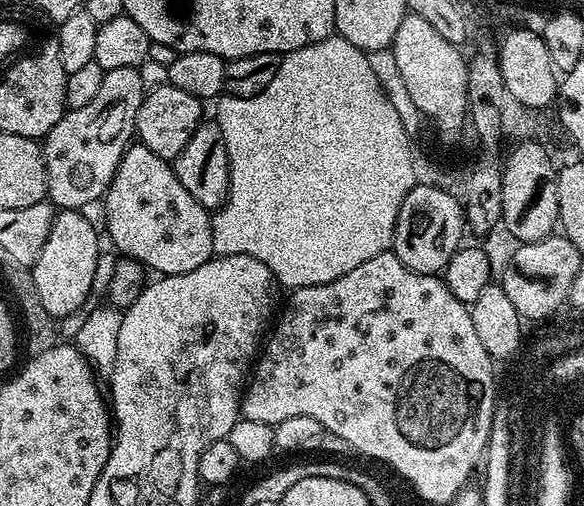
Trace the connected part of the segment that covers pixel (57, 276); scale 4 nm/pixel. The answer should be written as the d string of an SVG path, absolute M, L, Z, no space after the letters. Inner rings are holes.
M63 209L56 214L49 229L49 237L31 268L38 296L56 321L61 321L75 311L84 310L83 302L93 295L93 273L101 266L99 235L94 225L83 215L86 214L79 209Z

